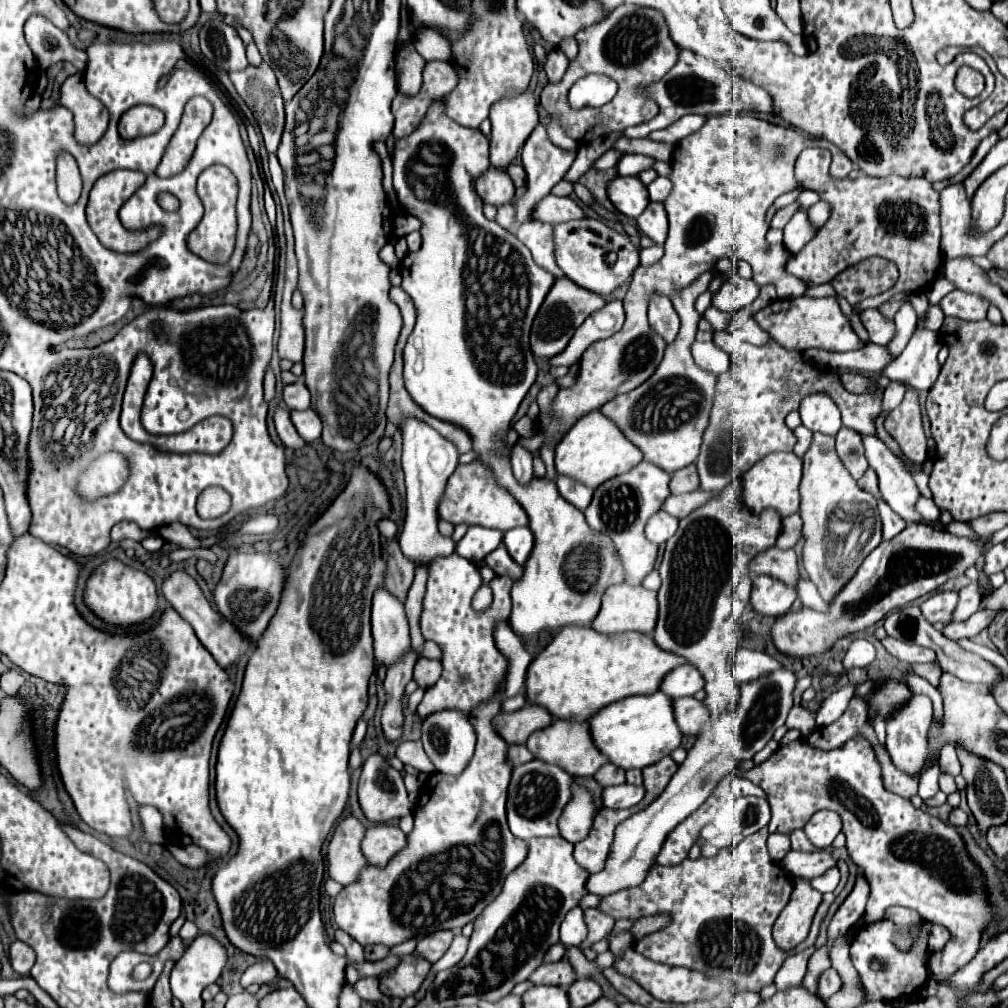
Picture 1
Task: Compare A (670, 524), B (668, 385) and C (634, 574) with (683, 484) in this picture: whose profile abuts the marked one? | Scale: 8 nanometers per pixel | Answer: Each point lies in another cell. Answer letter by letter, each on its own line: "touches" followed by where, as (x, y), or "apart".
A: apart
B: touches (682, 468)
C: touches (669, 483)

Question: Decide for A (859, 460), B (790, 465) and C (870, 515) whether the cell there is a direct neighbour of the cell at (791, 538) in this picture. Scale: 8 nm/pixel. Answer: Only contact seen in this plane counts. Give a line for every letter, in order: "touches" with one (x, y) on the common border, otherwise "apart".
A: apart
B: touches (789, 514)
C: touches (802, 524)

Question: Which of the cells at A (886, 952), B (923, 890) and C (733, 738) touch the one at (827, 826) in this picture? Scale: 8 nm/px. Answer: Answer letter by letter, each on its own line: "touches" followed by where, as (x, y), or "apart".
A: apart
B: touches (828, 810)
C: apart

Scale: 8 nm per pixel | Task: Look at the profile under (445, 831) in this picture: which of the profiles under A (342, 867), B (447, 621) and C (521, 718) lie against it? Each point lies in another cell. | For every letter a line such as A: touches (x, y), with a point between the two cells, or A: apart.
A: touches (358, 879)
B: touches (488, 699)
C: touches (496, 729)

